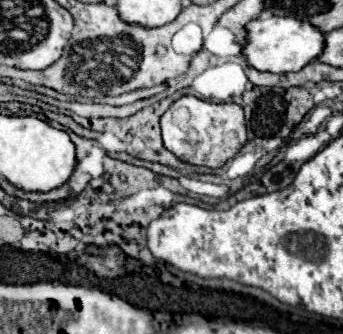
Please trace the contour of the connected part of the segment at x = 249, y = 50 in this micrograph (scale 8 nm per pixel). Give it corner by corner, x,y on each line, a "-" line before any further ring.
268,17
268,19
254,19
246,25
248,29
248,43
244,47
244,55
252,67
258,71
270,73
290,73
300,71
308,63
316,61
326,47
326,37
320,29
316,29
308,21
300,21
296,17

